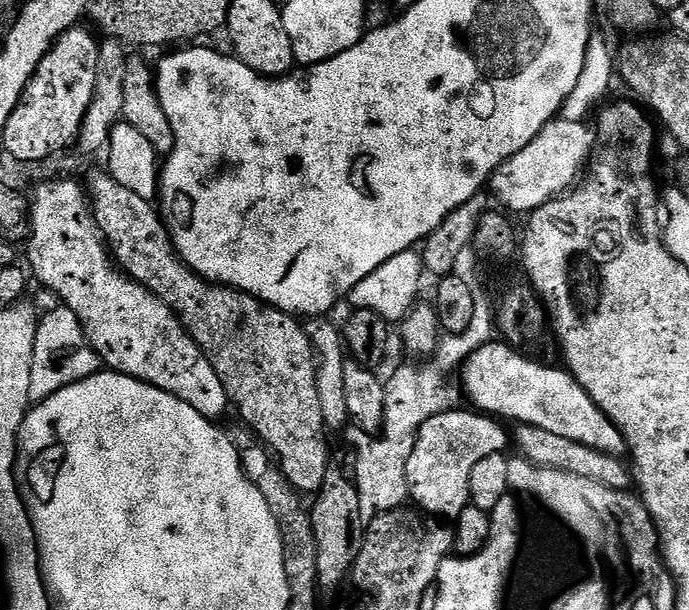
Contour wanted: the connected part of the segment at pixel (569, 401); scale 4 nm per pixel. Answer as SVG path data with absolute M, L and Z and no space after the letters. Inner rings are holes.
M493 342L480 348L464 363L462 381L464 380L464 388L468 391L469 398L480 407L477 409L484 414L495 414L505 421L520 420L516 422L524 426L550 430L550 434L558 434L558 438L570 438L570 442L578 442L596 452L605 452L617 458L623 457L626 452L623 433L593 402L590 394L582 390L580 383L563 367L547 368L544 364L535 364L534 361L527 360L522 353L524 352L507 342Z

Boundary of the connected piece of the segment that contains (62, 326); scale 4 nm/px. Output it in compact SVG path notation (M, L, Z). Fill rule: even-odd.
M55 306L48 313L39 317L34 338L34 358L30 366L30 401L33 405L41 404L46 398L58 394L74 382L82 382L101 371L100 355L84 333L78 314L63 306Z

